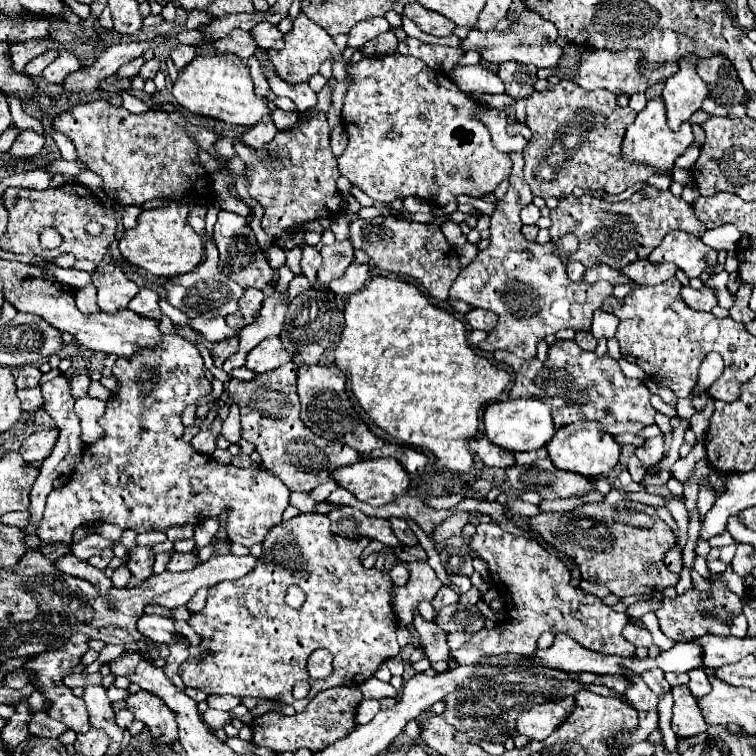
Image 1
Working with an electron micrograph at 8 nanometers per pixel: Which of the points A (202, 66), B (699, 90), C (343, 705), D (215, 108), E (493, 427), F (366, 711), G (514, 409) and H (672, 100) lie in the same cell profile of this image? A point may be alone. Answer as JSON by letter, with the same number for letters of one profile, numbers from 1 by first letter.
{"A":1,"B":2,"C":3,"D":1,"E":4,"F":5,"G":4,"H":2}

